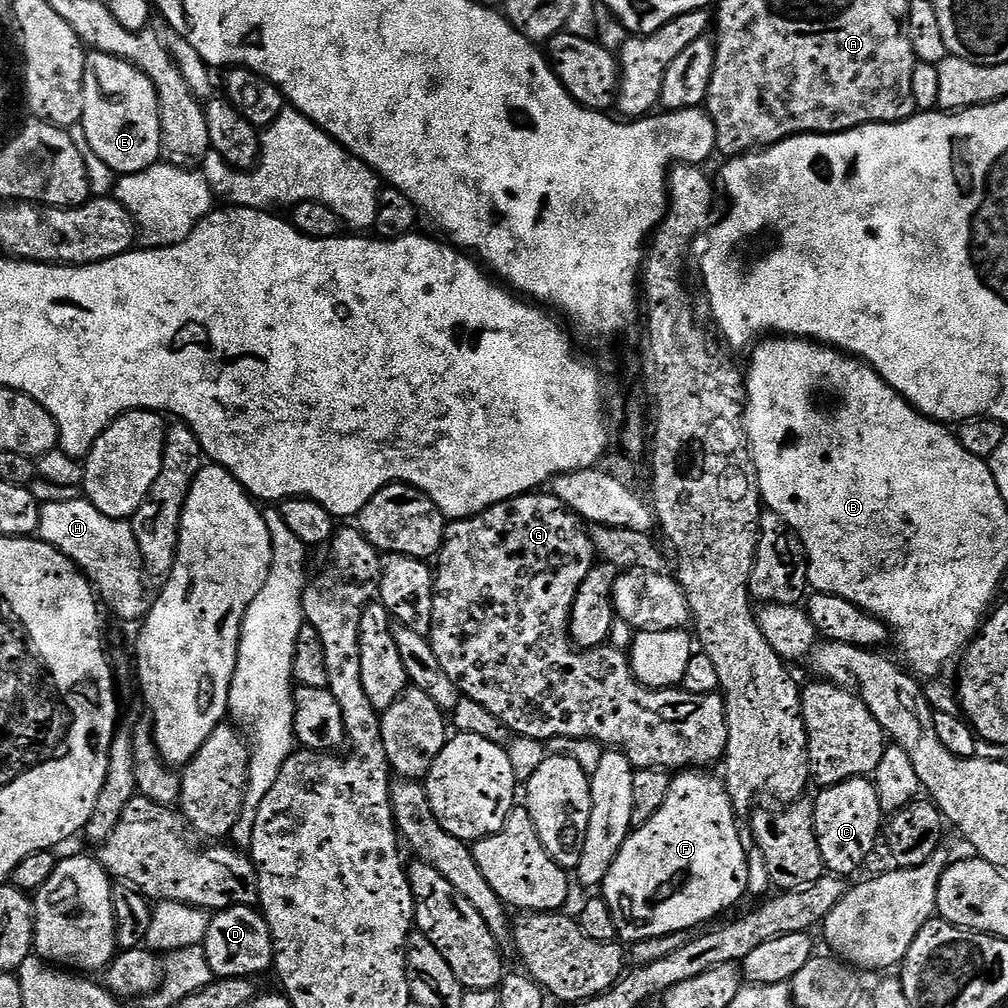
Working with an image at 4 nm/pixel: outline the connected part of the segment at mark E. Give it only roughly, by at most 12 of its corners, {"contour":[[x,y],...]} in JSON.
{"contour":[[89,51],[82,135],[120,176],[157,163],[160,103],[141,68]]}

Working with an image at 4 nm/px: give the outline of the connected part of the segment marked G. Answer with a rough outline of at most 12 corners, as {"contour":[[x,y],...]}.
{"contour":[[511,496],[445,527],[432,652],[509,733],[633,769],[724,759],[723,695],[577,650],[585,521]]}

